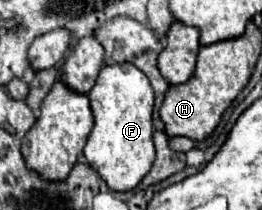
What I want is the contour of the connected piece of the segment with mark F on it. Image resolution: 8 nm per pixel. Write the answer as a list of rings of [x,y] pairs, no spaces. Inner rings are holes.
[[[134,64],[104,66],[88,98],[94,114],[94,128],[84,148],[86,160],[102,176],[110,190],[134,190],[146,172],[150,172],[156,156],[152,140],[154,92],[150,88],[150,82],[142,70],[134,68]]]

